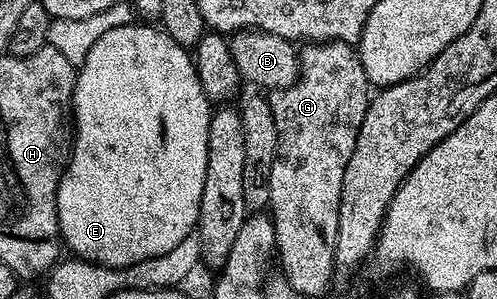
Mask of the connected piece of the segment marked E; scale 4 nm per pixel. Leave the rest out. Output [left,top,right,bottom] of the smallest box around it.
[56,24,212,268]

